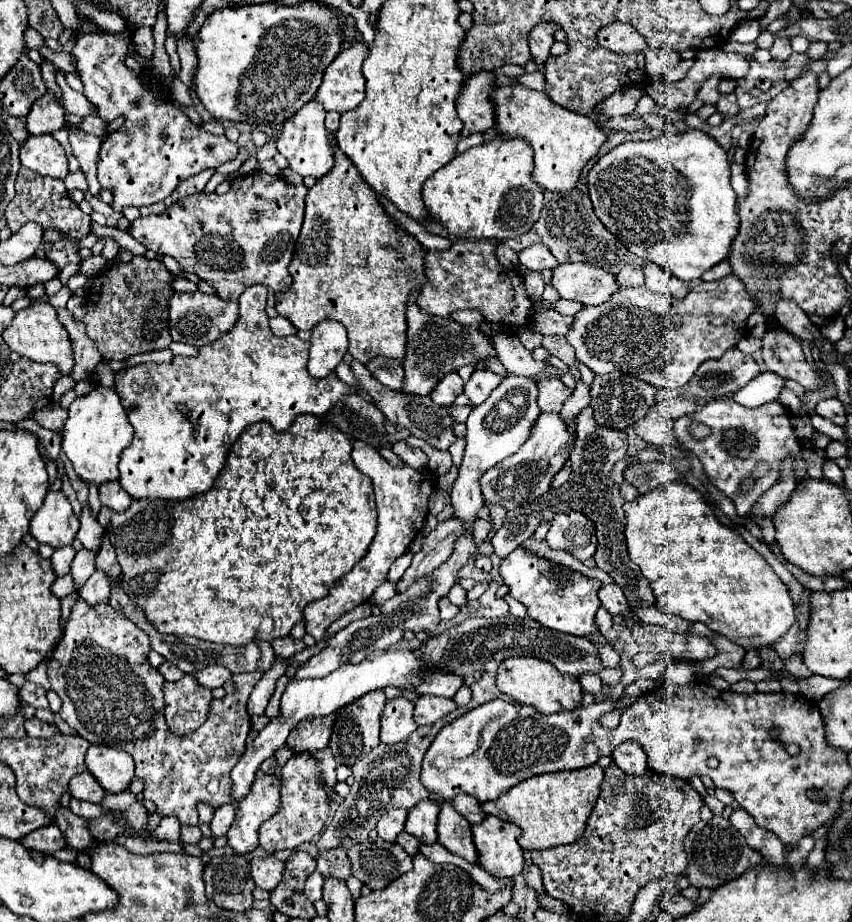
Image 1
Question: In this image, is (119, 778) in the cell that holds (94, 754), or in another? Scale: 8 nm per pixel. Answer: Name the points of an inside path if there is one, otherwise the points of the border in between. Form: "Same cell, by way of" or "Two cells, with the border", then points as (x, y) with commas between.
Same cell, by way of (108, 779)

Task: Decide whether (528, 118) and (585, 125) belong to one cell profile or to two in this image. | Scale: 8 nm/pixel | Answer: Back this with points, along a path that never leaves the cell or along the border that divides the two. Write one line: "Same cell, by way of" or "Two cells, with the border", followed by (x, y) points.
Same cell, by way of (556, 120)

